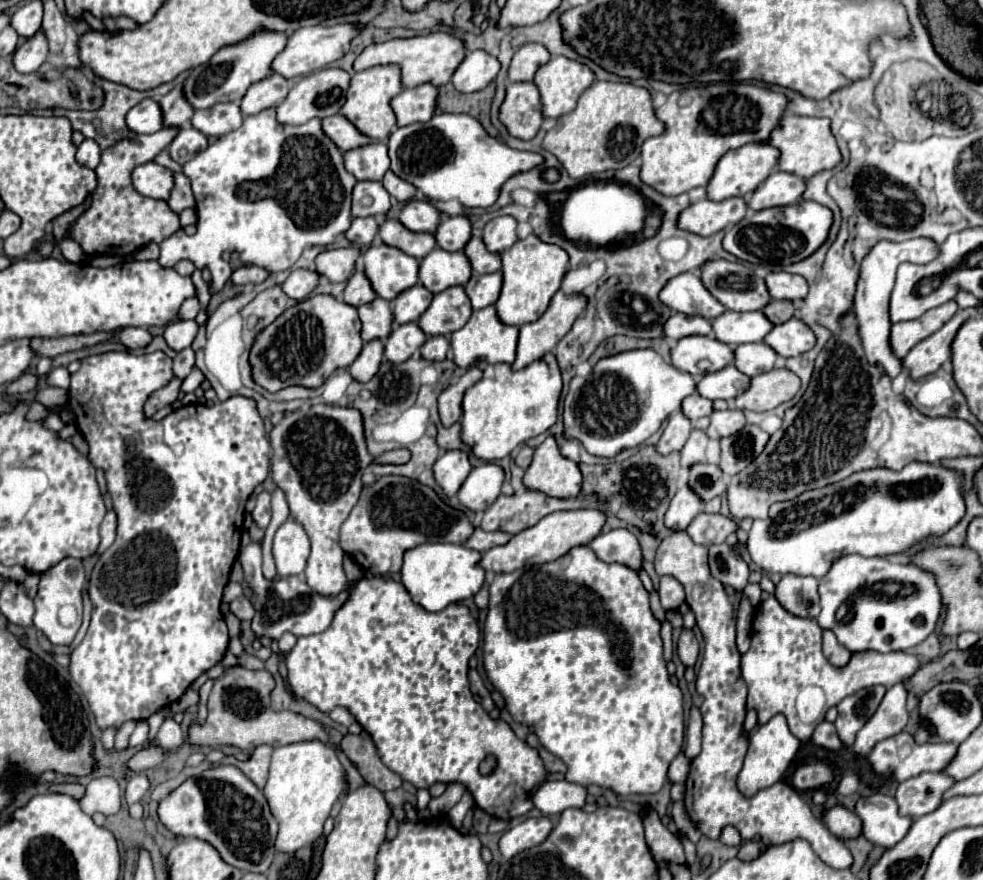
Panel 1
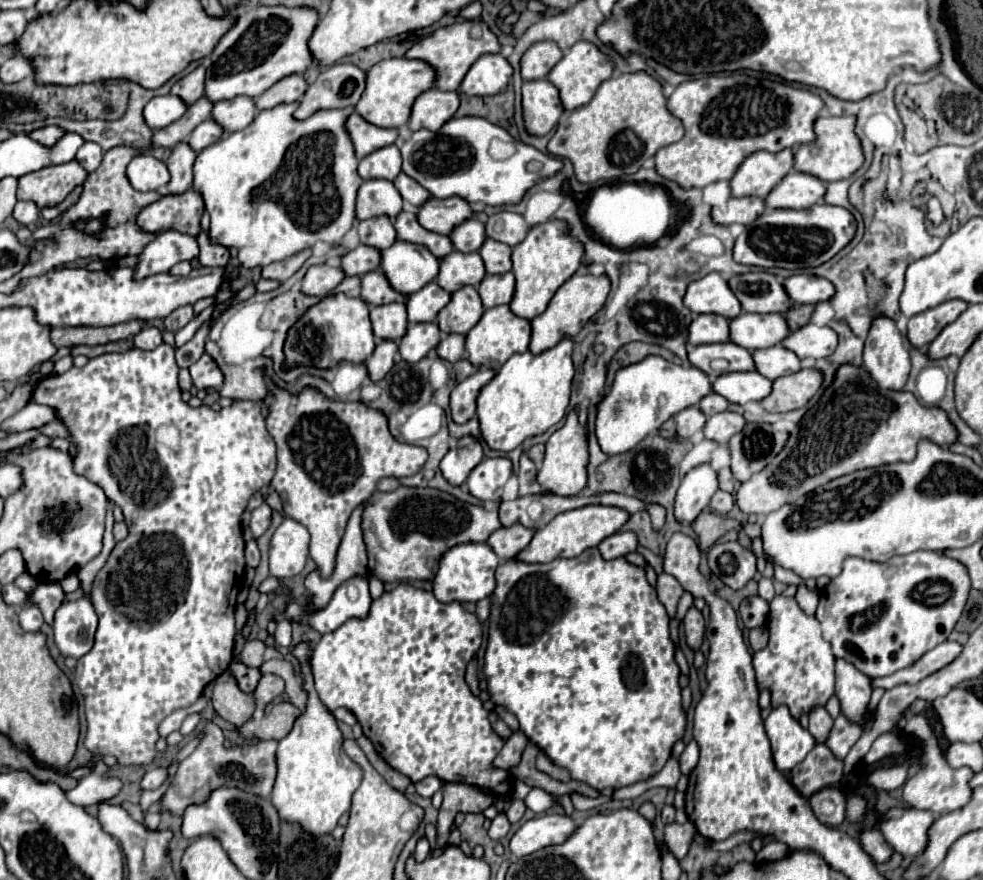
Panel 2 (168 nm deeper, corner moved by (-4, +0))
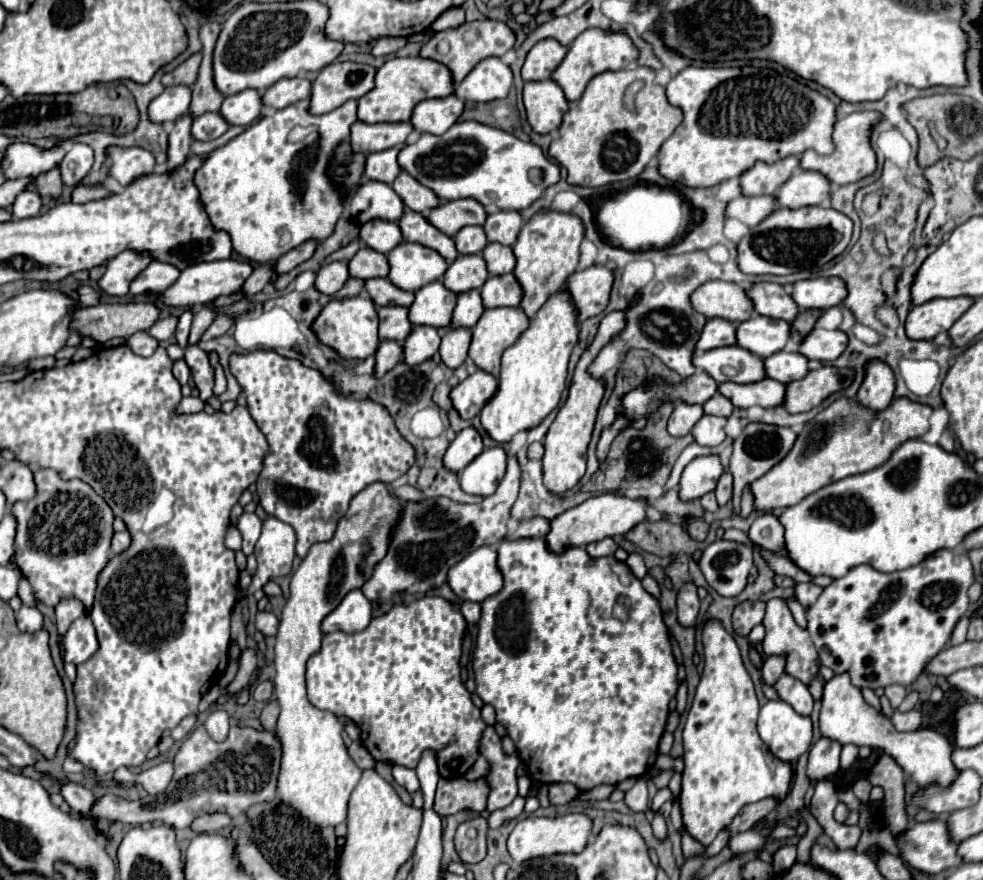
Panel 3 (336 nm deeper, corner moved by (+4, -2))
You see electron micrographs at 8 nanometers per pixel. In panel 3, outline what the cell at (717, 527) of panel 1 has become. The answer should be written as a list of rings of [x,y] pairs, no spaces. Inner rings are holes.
[[[767,512],[757,516],[749,528],[749,538],[761,548],[787,558],[787,548],[783,548],[783,526],[775,514]]]

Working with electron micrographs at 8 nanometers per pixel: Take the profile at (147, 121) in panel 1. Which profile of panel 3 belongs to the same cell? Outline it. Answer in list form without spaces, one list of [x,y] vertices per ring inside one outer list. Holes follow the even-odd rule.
[[[183,84],[169,86],[169,88],[165,88],[165,92],[161,96],[157,96],[149,104],[149,118],[159,124],[175,122],[179,116],[189,112],[189,104],[191,104],[189,86],[183,86]]]

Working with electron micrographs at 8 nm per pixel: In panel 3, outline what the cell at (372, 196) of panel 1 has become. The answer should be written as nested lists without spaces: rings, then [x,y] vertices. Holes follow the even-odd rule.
[[[367,180],[357,188],[357,192],[349,200],[349,208],[351,216],[359,224],[375,218],[397,222],[399,216],[403,216],[405,212],[405,204],[397,196],[397,192],[389,184],[375,180]]]

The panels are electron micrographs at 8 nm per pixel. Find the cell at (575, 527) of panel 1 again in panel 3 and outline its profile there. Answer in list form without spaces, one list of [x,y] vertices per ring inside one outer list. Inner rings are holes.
[[[619,492],[599,494],[599,496],[593,496],[573,508],[569,508],[561,516],[557,516],[551,522],[551,532],[547,534],[547,544],[553,552],[561,552],[567,546],[585,548],[587,544],[599,542],[607,536],[623,536],[645,520],[645,512],[647,512],[647,500],[643,500],[643,498],[629,498]]]

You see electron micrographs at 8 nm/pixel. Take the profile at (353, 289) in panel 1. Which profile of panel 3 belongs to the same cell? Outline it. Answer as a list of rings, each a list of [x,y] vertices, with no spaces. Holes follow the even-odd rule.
[[[371,278],[365,282],[365,290],[371,294],[377,306],[411,306],[411,300],[415,300],[413,292],[395,288],[389,278]]]

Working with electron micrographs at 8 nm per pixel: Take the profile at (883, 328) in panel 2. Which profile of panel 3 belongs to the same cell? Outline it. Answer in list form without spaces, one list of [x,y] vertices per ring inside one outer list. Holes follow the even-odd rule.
[[[881,360],[869,362],[863,386],[857,392],[857,402],[875,412],[881,412],[891,404],[893,392],[895,392],[893,370]]]

